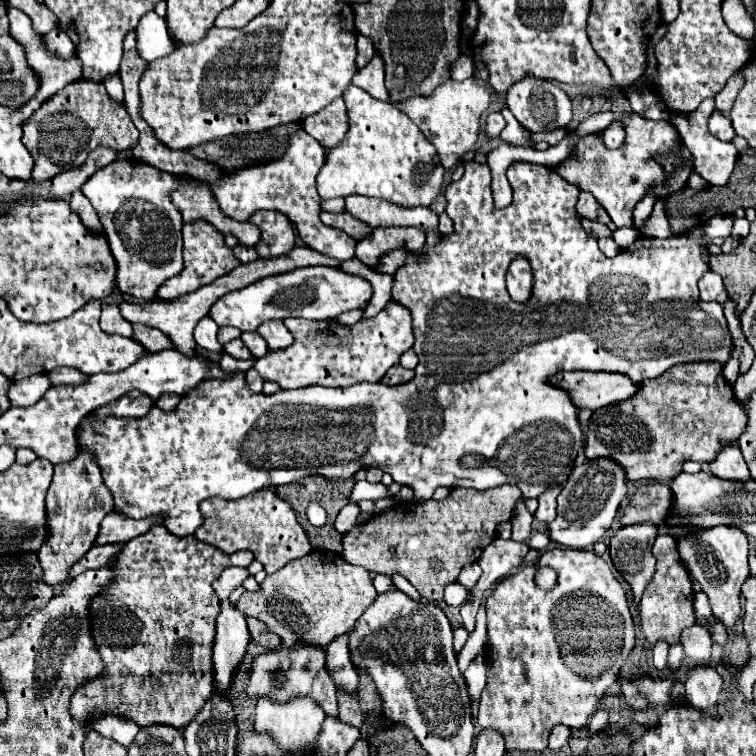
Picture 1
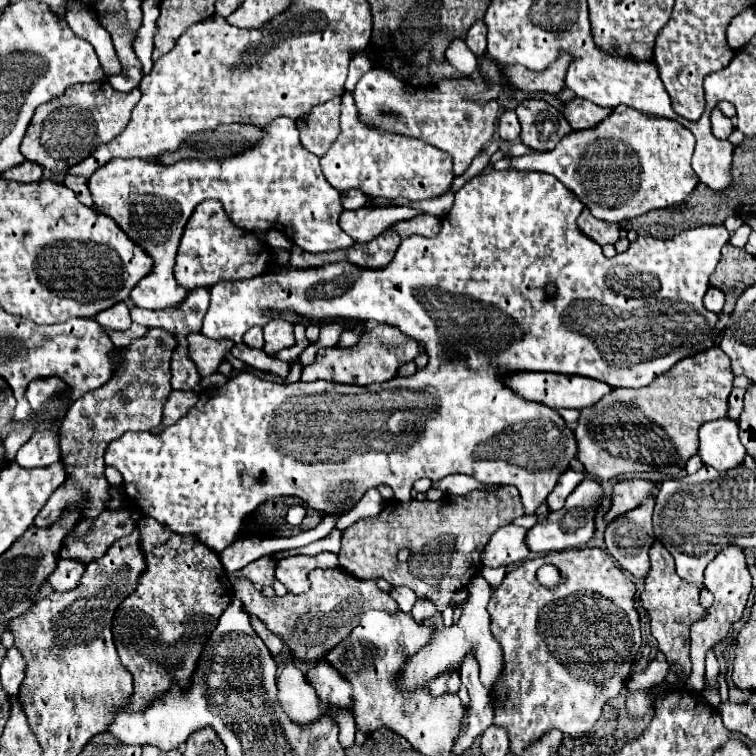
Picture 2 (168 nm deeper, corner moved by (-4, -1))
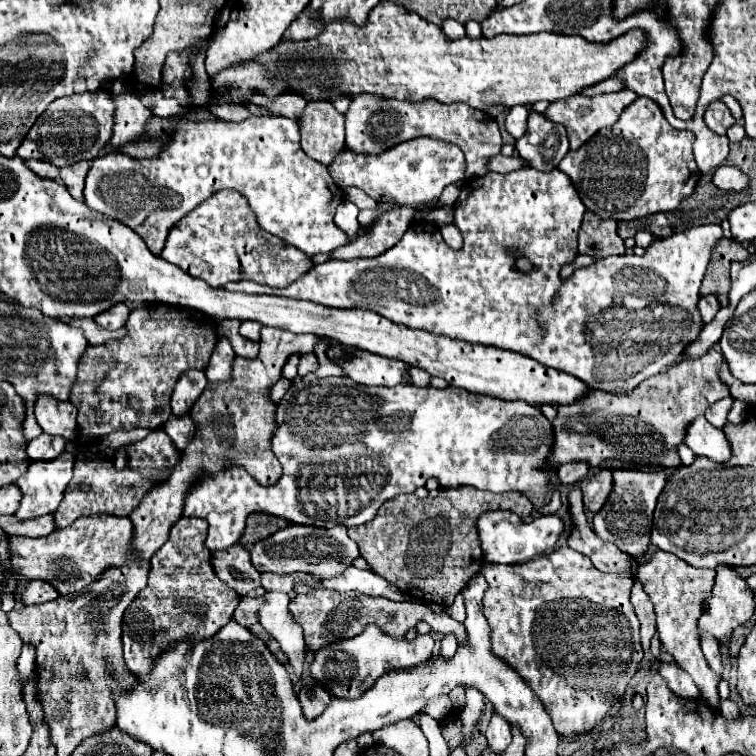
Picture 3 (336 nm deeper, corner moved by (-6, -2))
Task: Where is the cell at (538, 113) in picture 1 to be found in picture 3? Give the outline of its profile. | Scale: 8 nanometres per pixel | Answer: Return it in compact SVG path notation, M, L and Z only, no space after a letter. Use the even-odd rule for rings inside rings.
M529 109L527 131L517 139L515 149L519 155L539 171L553 171L569 151L567 129L563 123L555 123L535 109Z

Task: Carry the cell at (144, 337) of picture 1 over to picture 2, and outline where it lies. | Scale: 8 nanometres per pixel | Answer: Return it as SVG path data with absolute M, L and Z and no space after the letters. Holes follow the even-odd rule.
M101 328L103 332L109 332L109 338L113 340L113 344L117 348L125 348L133 338L131 338L131 330L129 332L117 332L117 330L111 330L111 328Z

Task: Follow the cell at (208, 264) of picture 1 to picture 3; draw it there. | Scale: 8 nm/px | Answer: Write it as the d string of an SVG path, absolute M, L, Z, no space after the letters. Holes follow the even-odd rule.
M219 191L207 199L199 209L193 209L171 229L167 245L161 257L173 265L179 265L191 277L207 281L211 287L223 287L229 281L249 279L259 285L287 287L295 277L311 269L311 259L299 253L293 245L263 233L255 225L255 217L247 213L247 201L237 191Z

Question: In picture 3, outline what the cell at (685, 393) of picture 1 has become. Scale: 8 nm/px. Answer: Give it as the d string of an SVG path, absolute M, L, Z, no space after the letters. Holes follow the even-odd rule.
M713 347L703 357L685 359L675 365L671 365L667 371L647 379L639 389L633 389L627 395L617 393L605 393L605 391L591 391L583 401L577 401L575 405L561 405L557 407L559 415L553 421L555 429L555 467L571 461L585 461L589 467L597 469L607 459L619 459L621 463L633 463L637 469L649 467L649 471L665 469L669 473L677 471L681 467L681 459L677 453L677 447L683 443L685 433L689 425L699 417L705 415L705 411L717 403L719 399L729 395L729 387L721 381L719 369L725 361L723 353Z

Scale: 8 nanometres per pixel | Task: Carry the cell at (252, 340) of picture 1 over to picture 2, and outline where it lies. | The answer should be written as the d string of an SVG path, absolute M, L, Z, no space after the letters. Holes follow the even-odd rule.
M261 326L249 328L249 330L245 332L245 336L243 336L243 342L249 344L251 348L261 350L261 348L263 348L263 328L261 328Z

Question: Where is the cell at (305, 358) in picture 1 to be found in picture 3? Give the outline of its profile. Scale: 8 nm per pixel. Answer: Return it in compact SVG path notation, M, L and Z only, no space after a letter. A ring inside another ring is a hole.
M345 347L341 357L331 359L331 363L339 365L347 377L361 385L399 385L403 381L409 365L405 361L388 359L380 355Z

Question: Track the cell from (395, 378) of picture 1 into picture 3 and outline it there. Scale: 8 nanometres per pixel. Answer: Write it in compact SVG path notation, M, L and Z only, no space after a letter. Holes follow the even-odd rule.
M411 367L411 369L409 369L409 375L411 375L411 383L413 383L413 385L417 385L417 387L427 387L427 385L429 385L431 375L429 375L429 373L423 373L423 369Z

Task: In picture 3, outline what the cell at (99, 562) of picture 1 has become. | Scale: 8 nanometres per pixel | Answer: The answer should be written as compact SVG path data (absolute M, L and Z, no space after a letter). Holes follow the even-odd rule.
M31 581L27 589L23 591L23 603L33 605L33 603L45 603L59 597L59 591L49 583L49 581Z

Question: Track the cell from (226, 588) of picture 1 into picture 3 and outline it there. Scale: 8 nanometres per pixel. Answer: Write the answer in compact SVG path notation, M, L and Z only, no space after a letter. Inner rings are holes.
M289 525L285 529L279 529L275 535L255 543L251 549L251 563L259 573L287 575L303 571L313 573L321 579L329 579L343 573L355 557L359 557L359 549L347 537L347 529L343 525L335 525L331 529L313 525Z

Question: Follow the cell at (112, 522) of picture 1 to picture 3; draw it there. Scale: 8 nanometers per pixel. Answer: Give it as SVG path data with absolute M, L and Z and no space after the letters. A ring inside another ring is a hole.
M87 515L75 519L69 527L57 529L47 537L15 537L11 535L11 555L19 573L27 579L51 581L61 595L85 589L111 563L123 563L123 553L129 547L133 525L127 517Z

